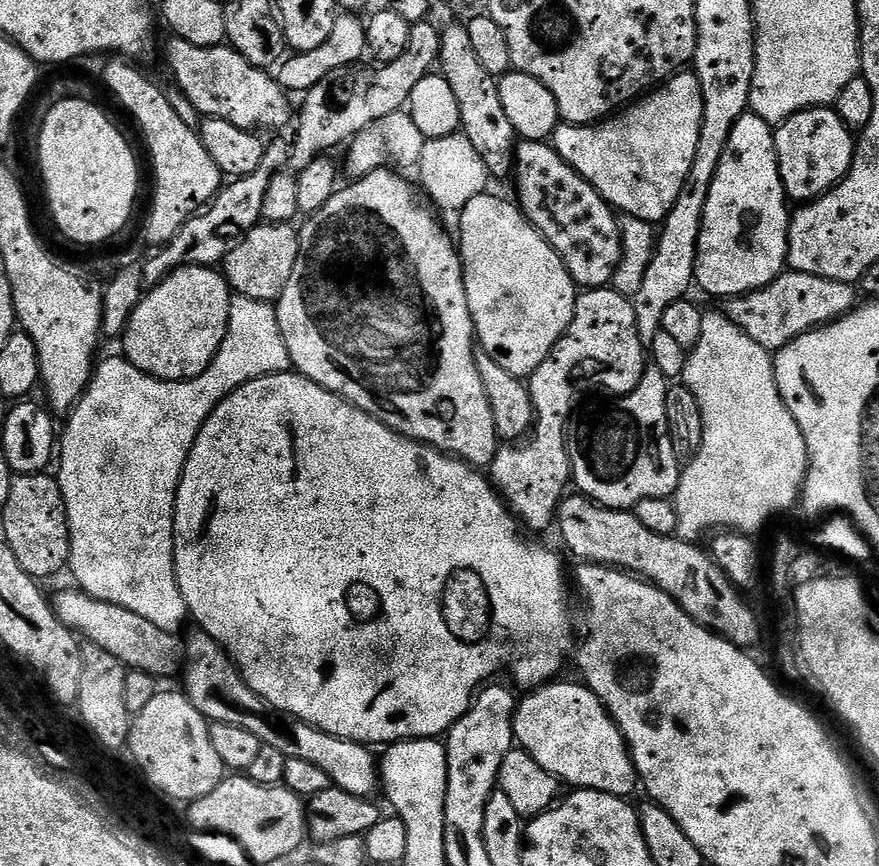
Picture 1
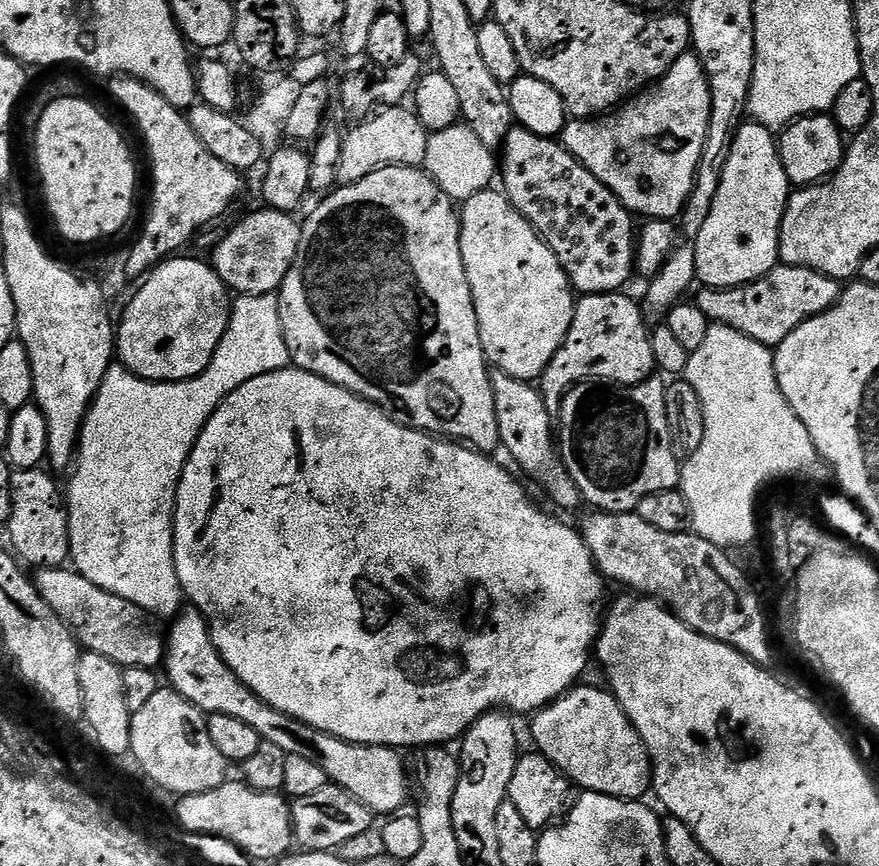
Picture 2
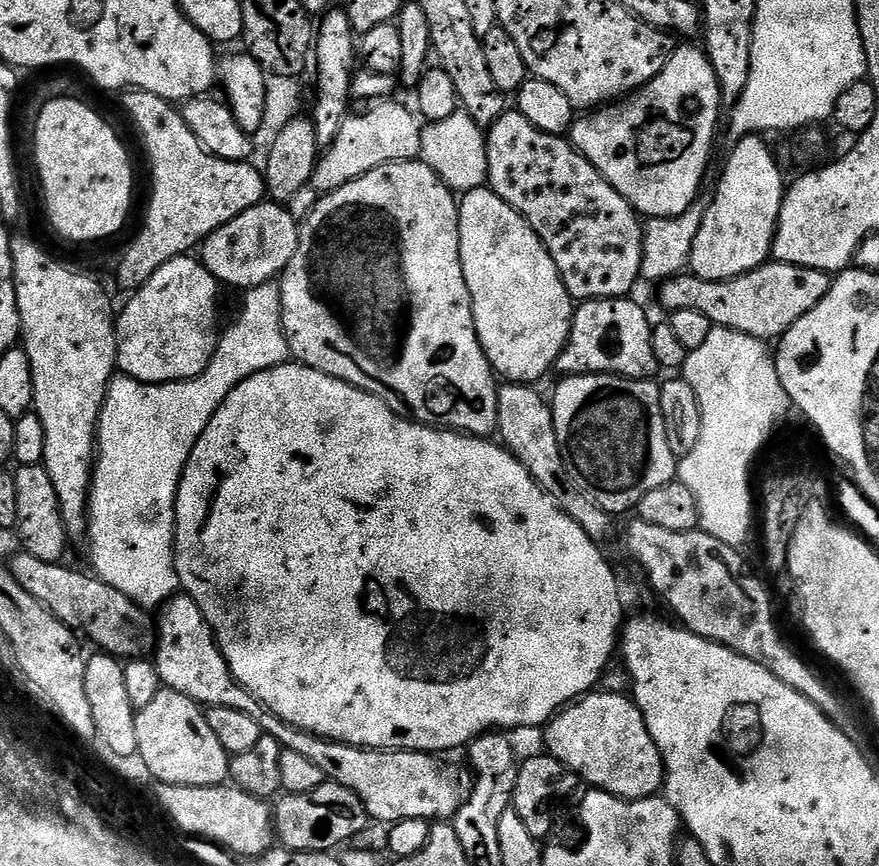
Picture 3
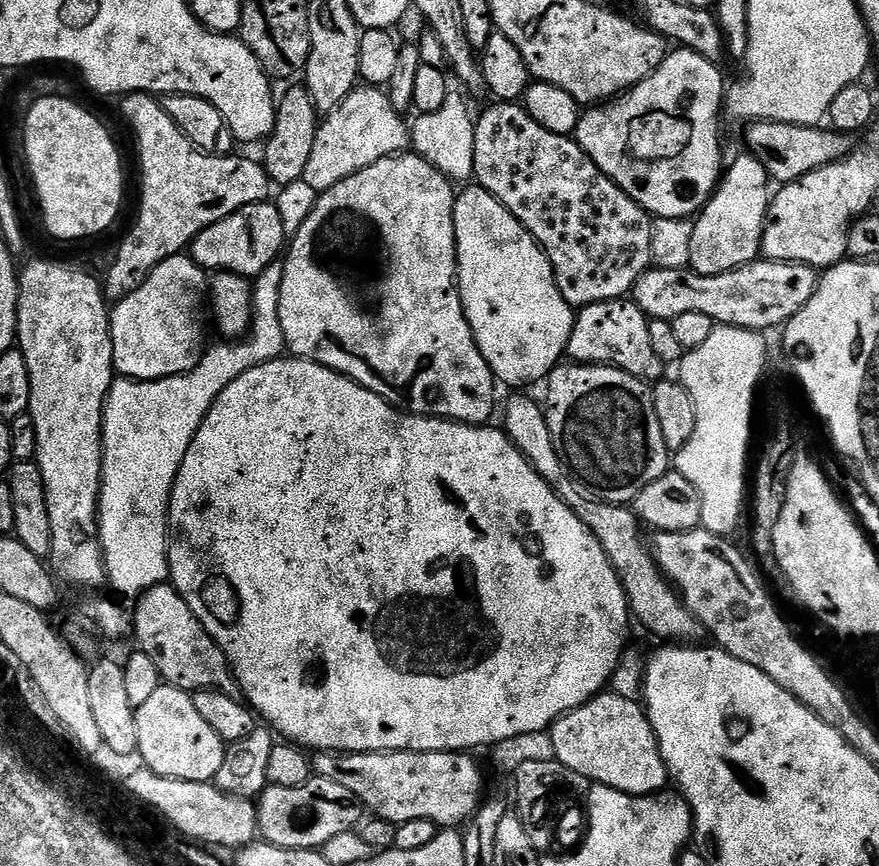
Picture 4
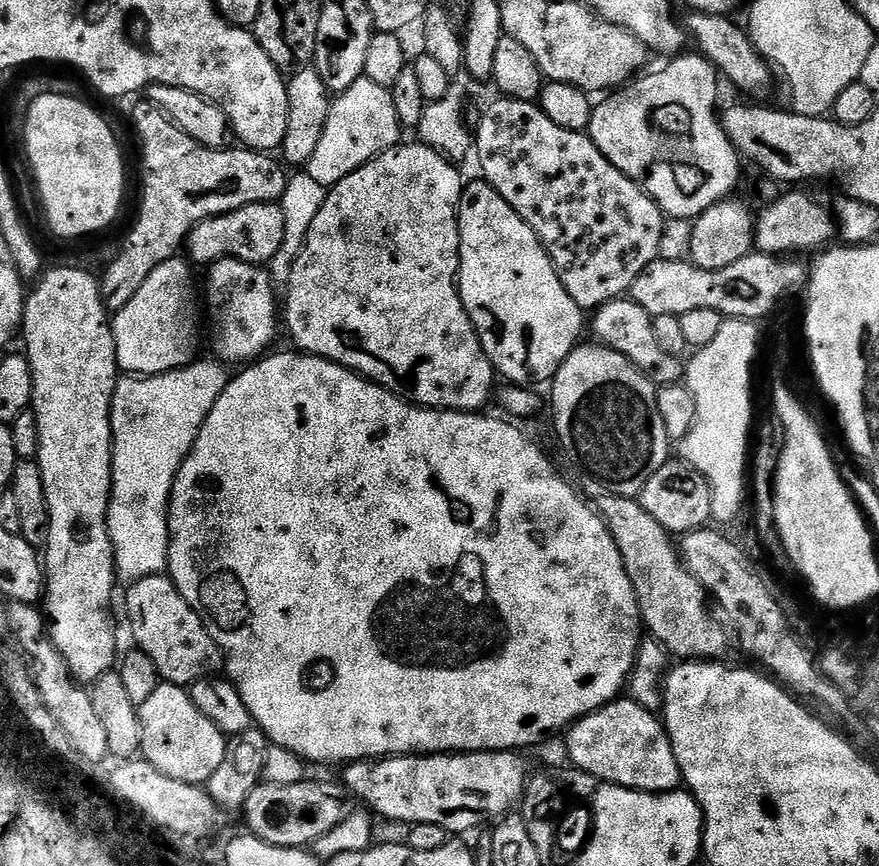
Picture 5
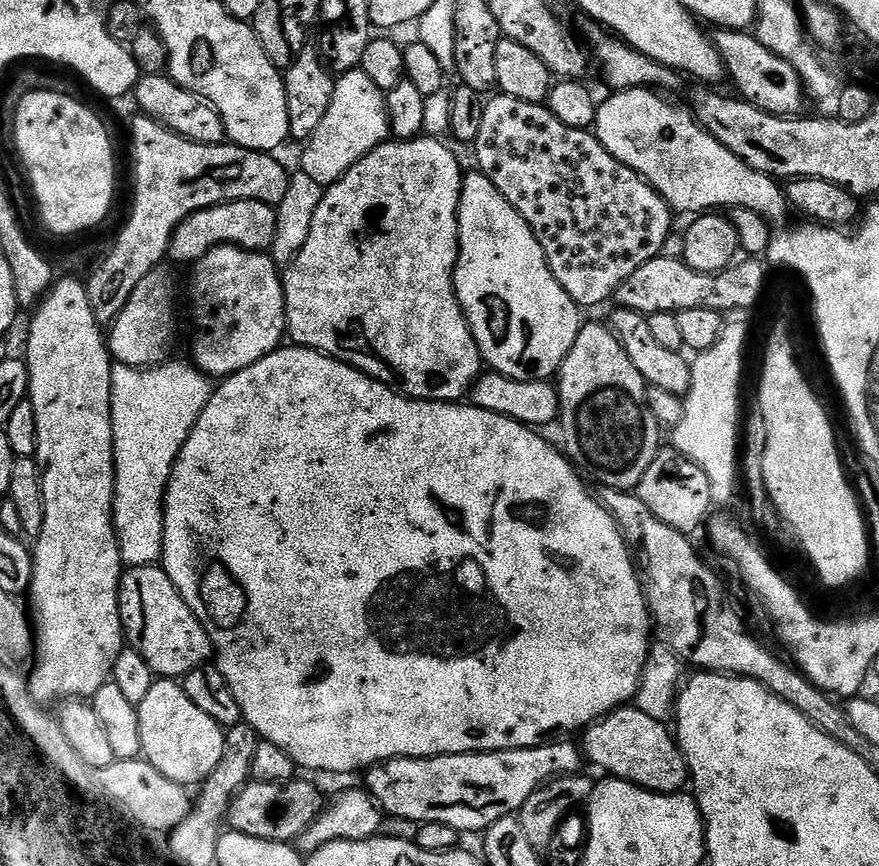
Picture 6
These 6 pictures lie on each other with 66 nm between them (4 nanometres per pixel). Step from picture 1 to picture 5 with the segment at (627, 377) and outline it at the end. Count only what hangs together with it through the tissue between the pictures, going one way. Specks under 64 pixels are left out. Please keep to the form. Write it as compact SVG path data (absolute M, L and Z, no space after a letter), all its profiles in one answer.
M621 298L606 302L602 307L595 309L590 316L590 332L605 348L612 348L622 354L631 362L643 376L648 377L653 384L663 386L666 384L679 384L685 375L686 368L677 357L666 354L662 350L658 338L654 334L654 317L646 314L638 302L631 298Z

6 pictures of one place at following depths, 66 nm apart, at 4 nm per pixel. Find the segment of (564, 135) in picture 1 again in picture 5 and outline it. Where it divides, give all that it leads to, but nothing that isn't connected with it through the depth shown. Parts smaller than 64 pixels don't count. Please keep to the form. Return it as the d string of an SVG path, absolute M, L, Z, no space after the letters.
M677 55L665 63L668 64L665 68L660 68L657 72L650 73L649 76L641 75L639 78L633 79L627 86L605 95L601 99L605 100L593 107L592 120L588 124L586 132L587 135L591 136L592 141L596 143L598 150L602 150L602 154L606 154L608 161L614 166L618 166L618 170L622 170L622 174L626 174L626 178L630 178L639 188L644 189L646 195L664 211L665 217L692 222L695 221L697 216L702 215L706 210L710 210L715 204L719 204L721 200L727 200L733 195L732 191L740 184L740 164L742 165L742 157L724 133L724 125L721 117L718 115L718 108L716 112L716 80L718 81L716 69L713 68L709 60L704 59L703 55L688 55Z

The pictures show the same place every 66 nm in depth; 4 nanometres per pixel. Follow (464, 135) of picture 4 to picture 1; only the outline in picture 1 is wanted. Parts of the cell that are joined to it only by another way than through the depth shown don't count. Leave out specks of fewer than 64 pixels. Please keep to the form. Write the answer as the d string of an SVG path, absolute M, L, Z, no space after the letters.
M463 134L425 140L418 165L419 172L420 180L428 191L427 199L437 209L445 208L452 214L459 213L460 209L466 206L466 202L470 202L470 198L481 195L487 189L484 187L490 183L488 167L482 163L478 150L470 146L470 142Z

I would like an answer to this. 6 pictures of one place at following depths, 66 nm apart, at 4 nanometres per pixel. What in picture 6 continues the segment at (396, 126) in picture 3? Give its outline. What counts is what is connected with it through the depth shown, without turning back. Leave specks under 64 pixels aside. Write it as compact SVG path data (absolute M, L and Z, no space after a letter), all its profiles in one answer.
M359 70L345 72L336 80L336 89L330 98L330 110L326 110L318 130L314 130L312 137L303 145L304 157L299 167L310 174L314 182L325 186L337 184L354 165L366 158L366 154L370 154L370 150L388 143L390 133L385 95Z

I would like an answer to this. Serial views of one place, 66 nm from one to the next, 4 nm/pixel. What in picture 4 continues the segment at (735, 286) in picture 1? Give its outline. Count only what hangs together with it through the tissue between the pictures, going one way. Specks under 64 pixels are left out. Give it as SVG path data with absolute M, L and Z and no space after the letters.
M743 155L727 165L715 194L694 220L688 268L703 276L726 274L761 255L764 226L770 219L770 177L761 160Z

